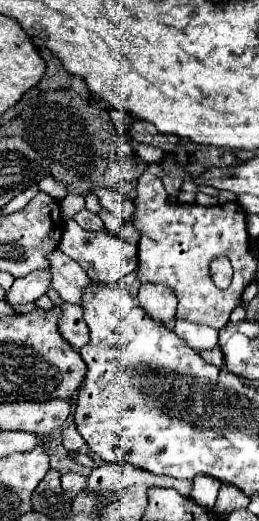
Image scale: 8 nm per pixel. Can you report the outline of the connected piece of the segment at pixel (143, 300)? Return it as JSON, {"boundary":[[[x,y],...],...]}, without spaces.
{"boundary":[[[142,285],[138,291],[138,307],[150,313],[154,321],[168,325],[176,317],[176,297],[174,291],[164,285]]]}

